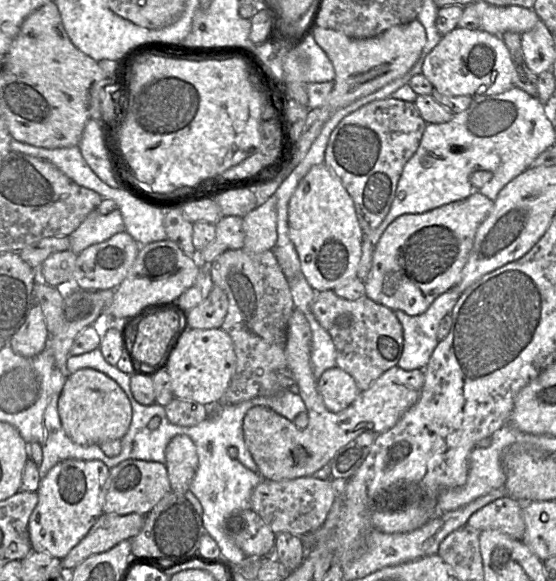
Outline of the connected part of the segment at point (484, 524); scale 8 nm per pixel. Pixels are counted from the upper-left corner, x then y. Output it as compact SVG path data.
M504 496L476 511L466 525L478 531L498 530L522 541L525 534L522 509L523 503Z

